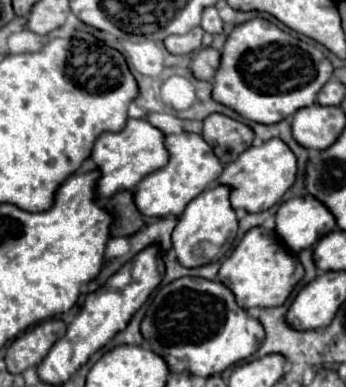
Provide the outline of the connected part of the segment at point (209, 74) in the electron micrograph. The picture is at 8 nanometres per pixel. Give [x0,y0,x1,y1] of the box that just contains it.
[189,48,221,80]

